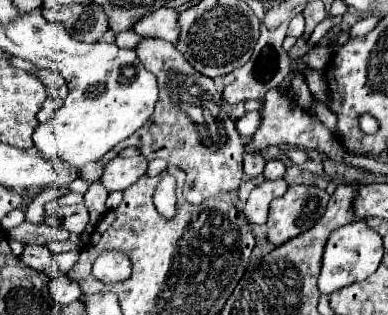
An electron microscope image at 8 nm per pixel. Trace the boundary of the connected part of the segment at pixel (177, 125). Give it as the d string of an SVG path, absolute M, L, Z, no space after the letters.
M142 38L136 46L136 54L144 68L158 78L160 98L148 122L102 160L112 160L126 146L136 146L148 160L162 158L186 172L184 198L190 204L202 204L206 196L218 196L222 192L236 196L244 176L242 158L246 144L238 134L214 80L198 74L190 62L186 62L184 54L178 54L178 48L162 38Z

